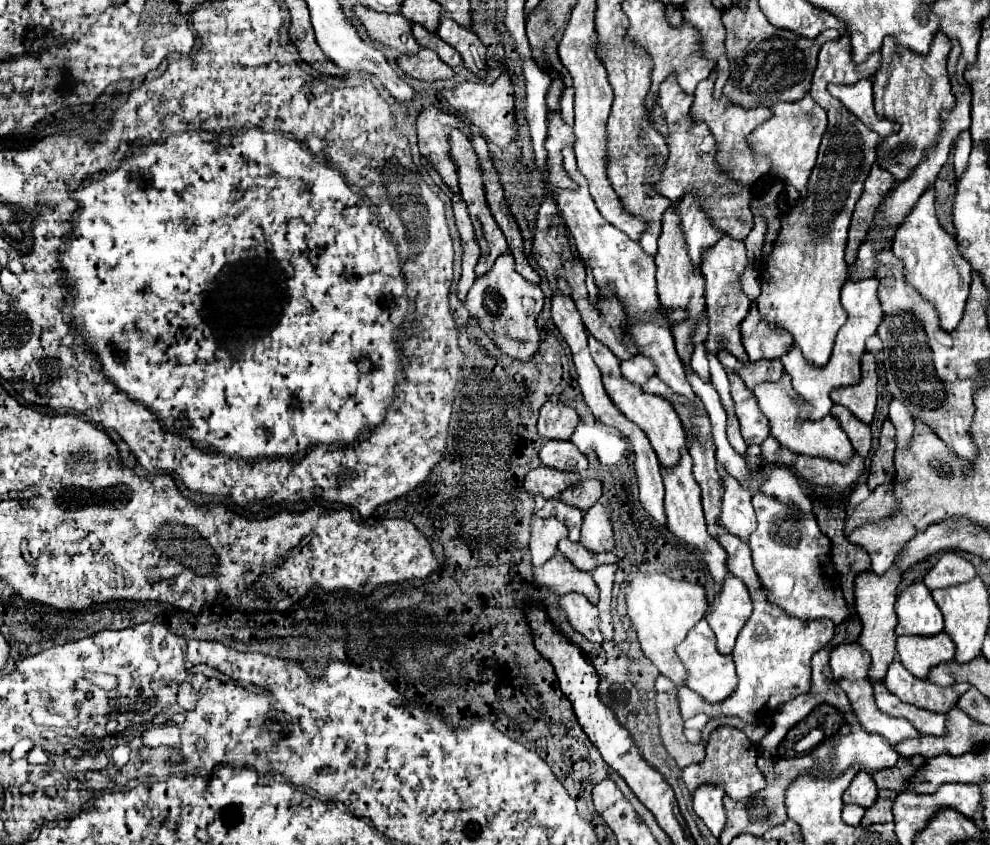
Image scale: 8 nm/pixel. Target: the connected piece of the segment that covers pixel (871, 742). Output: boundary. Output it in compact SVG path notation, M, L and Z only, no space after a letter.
M855 730L853 734L839 738L839 742L835 744L831 774L841 774L853 762L861 762L861 770L871 774L895 766L897 758L899 754L893 750L891 744L887 744L887 740L865 730Z

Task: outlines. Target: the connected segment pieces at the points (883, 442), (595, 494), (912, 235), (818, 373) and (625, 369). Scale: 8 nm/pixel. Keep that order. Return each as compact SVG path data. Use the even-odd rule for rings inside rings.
M885 420L881 438L879 438L879 448L871 458L871 470L867 478L869 490L893 482L895 476L895 466L893 466L893 454L895 454L895 428L891 420Z
M581 480L579 484L567 488L559 498L569 506L577 506L579 510L589 510L601 498L601 482Z
M929 186L923 196L917 200L913 210L907 214L905 222L899 226L893 238L893 252L897 258L905 262L905 278L913 284L913 288L923 294L935 308L939 310L941 328L953 332L961 322L965 300L969 296L971 284L971 264L959 254L957 242L941 228L935 214L935 192Z
M877 276L863 278L863 280L847 280L845 282L845 286L841 290L841 304L843 304L843 308L847 310L849 316L847 316L847 322L841 326L841 330L837 332L837 340L835 340L831 358L829 358L829 362L825 366L815 366L815 364L807 362L795 344L793 344L793 348L789 348L781 356L781 362L783 362L785 370L793 378L793 388L813 408L811 414L809 414L811 420L821 420L823 416L827 416L831 412L833 402L829 398L829 392L833 388L853 386L861 378L859 360L861 360L861 356L865 352L865 340L875 334L875 330L877 330L877 326L881 324L881 318L883 318L881 304L879 304L879 298L877 298L877 286L879 286Z
M637 354L631 360L621 362L623 376L633 384L645 384L655 374L655 370L655 362L643 354Z

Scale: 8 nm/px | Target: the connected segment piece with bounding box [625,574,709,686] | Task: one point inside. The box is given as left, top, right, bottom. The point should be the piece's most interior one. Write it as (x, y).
(663, 610)

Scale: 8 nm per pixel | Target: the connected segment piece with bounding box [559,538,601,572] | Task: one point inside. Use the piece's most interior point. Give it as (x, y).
(575, 551)

